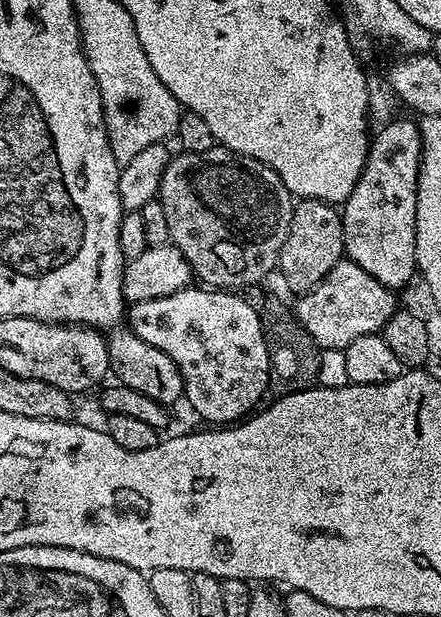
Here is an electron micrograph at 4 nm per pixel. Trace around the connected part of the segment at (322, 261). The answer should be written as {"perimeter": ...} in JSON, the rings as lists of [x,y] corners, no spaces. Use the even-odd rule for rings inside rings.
{"perimeter":[[[299,199],[292,206],[289,233],[285,245],[281,245],[277,264],[278,274],[287,278],[288,289],[294,293],[312,291],[341,258],[344,258],[342,214],[320,199]]]}

